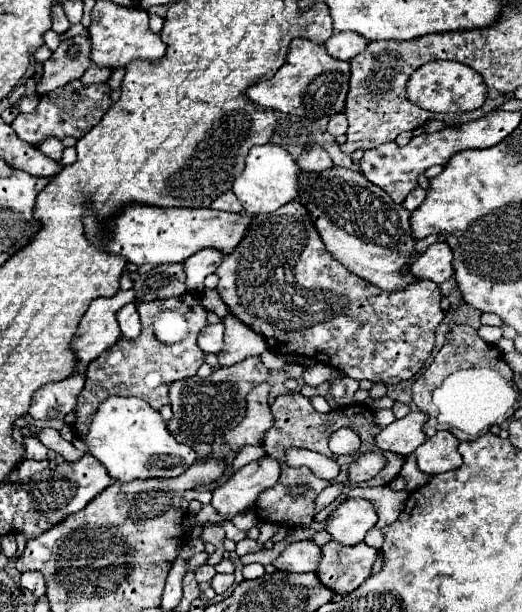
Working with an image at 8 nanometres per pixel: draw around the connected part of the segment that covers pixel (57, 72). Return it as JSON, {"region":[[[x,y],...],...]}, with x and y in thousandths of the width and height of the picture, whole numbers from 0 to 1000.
{"region":[[[142,59],[119,65],[100,92],[84,101],[80,131],[69,137],[69,150],[80,157],[103,144],[115,144],[138,131],[157,127],[172,108],[172,65],[161,59]]]}

